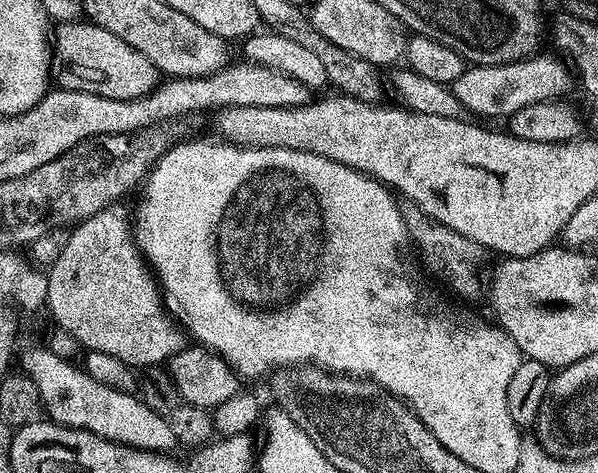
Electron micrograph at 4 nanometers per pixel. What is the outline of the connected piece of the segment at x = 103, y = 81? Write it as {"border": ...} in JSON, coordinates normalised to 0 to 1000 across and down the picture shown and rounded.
{"border":[[[151,44],[99,49],[94,59],[89,66],[89,133],[100,186],[221,216],[251,199],[268,178],[269,152],[253,135],[249,121],[229,112],[222,95],[209,95],[202,78],[189,78],[182,61],[169,61]]]}

